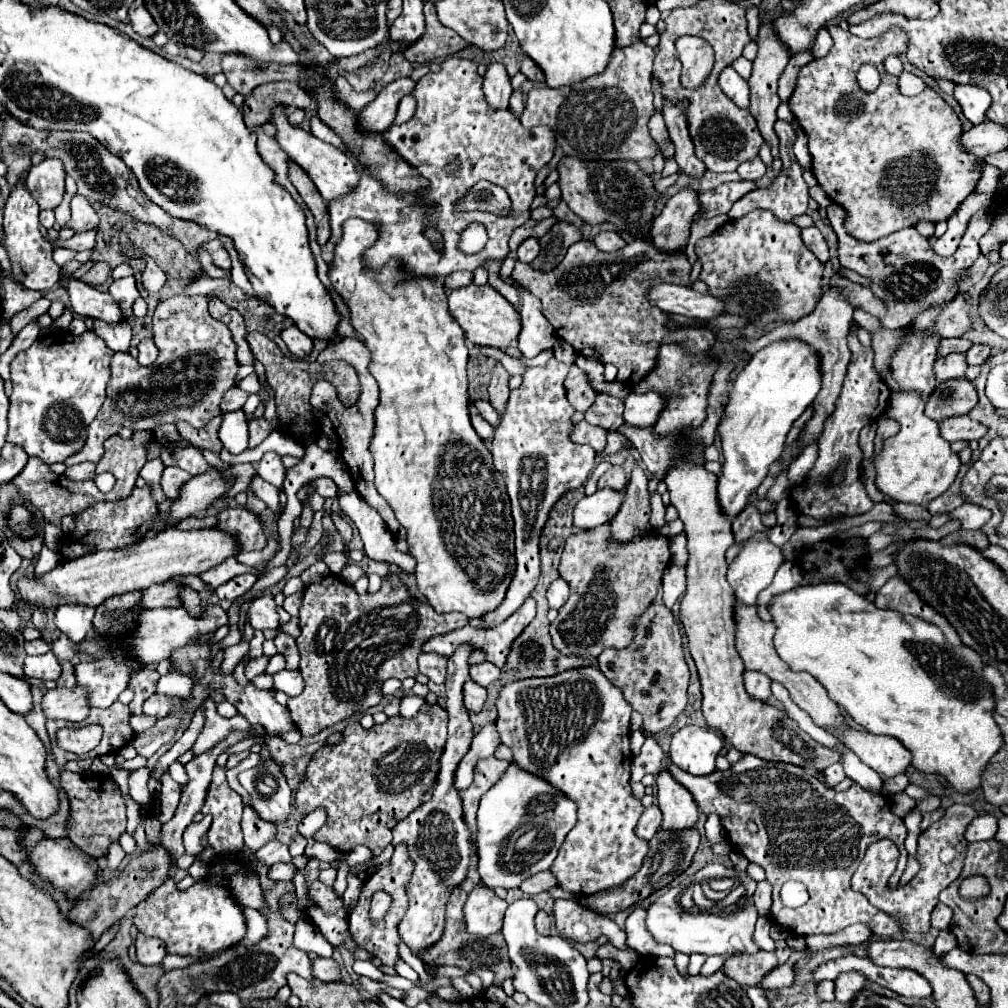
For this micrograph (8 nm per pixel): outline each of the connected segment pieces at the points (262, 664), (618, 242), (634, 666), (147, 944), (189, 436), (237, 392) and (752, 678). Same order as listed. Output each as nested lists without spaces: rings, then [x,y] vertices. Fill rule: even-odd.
[[[259,657],[259,659],[249,661],[249,663],[247,663],[247,667],[245,667],[245,677],[247,677],[249,681],[253,681],[257,675],[265,673],[267,663],[269,663],[269,657]]]
[[[601,231],[599,235],[595,235],[593,243],[597,245],[599,251],[605,251],[605,253],[613,253],[613,251],[619,251],[621,247],[625,247],[625,241],[615,231]]]
[[[653,603],[637,621],[635,641],[625,649],[605,649],[601,653],[599,669],[605,677],[615,683],[625,695],[627,703],[641,713],[643,729],[649,733],[659,733],[669,727],[687,705],[687,685],[689,669],[683,657],[679,625],[663,603]]]
[[[137,933],[133,945],[135,945],[135,949],[137,949],[137,961],[139,961],[141,965],[157,965],[157,963],[161,963],[163,957],[167,955],[165,943],[161,943],[161,939],[149,937],[149,935],[145,935],[145,933]]]
[[[219,415],[219,417],[213,417],[203,429],[195,429],[189,423],[177,423],[177,429],[179,429],[179,435],[185,437],[193,447],[201,447],[201,449],[209,449],[209,451],[219,453],[223,449],[221,441],[217,437],[221,421],[223,421],[223,417]]]
[[[233,387],[229,389],[225,395],[223,395],[223,401],[221,401],[221,411],[223,413],[229,413],[229,411],[237,411],[245,405],[245,399],[249,397],[249,393],[241,391],[239,387]]]
[[[745,671],[745,689],[753,699],[767,701],[771,697],[769,685],[771,685],[771,679],[767,675],[757,671]]]

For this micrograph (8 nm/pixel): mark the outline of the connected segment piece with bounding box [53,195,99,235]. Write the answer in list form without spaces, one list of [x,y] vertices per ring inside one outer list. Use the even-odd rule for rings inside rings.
[[[75,195],[73,201],[71,201],[71,219],[65,223],[65,225],[59,225],[55,223],[53,229],[73,229],[73,233],[83,233],[83,231],[89,231],[89,229],[95,229],[99,223],[99,217],[97,217],[97,211],[91,207],[91,203],[81,197],[81,195]]]

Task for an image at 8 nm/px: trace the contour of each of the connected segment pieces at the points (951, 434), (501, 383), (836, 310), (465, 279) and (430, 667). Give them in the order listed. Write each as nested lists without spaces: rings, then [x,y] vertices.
[[[967,415],[963,417],[951,417],[939,423],[939,433],[945,441],[955,441],[955,439],[981,439],[985,435],[985,427],[973,419],[969,419]]]
[[[495,365],[491,371],[491,385],[489,385],[489,403],[497,409],[499,415],[505,413],[505,403],[509,399],[509,379],[511,375],[505,371],[503,365]]]
[[[827,289],[827,293],[821,297],[821,301],[817,303],[815,311],[811,315],[807,315],[805,319],[799,319],[795,323],[781,323],[777,327],[773,327],[771,331],[767,331],[753,344],[743,337],[739,337],[739,341],[751,355],[767,347],[771,341],[781,341],[781,339],[789,339],[789,337],[797,337],[803,339],[805,343],[809,343],[817,353],[821,353],[821,391],[815,399],[815,415],[811,417],[811,421],[805,425],[803,433],[801,433],[801,441],[803,445],[809,445],[811,441],[815,441],[821,435],[823,423],[829,417],[829,413],[833,413],[833,403],[837,401],[839,393],[841,393],[841,385],[843,385],[843,377],[847,373],[847,365],[851,359],[851,353],[847,349],[847,333],[851,329],[851,321],[853,321],[853,307],[847,303],[847,297],[843,293],[839,293],[837,289]]]
[[[457,271],[445,279],[445,287],[449,287],[451,291],[463,285],[471,285],[471,283],[473,283],[473,271]]]
[[[421,653],[419,655],[419,673],[427,675],[433,683],[445,683],[447,657],[439,653]]]

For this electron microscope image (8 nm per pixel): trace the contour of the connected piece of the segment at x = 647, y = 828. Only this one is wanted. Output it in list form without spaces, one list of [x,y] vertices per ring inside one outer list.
[[[651,805],[651,807],[647,807],[643,811],[643,815],[641,815],[635,831],[637,831],[637,837],[639,839],[649,841],[657,833],[659,827],[661,827],[661,811],[659,811],[657,805]]]

